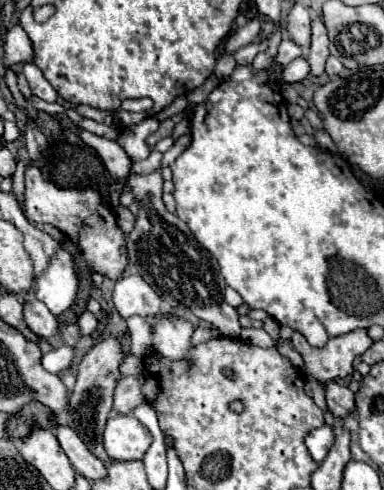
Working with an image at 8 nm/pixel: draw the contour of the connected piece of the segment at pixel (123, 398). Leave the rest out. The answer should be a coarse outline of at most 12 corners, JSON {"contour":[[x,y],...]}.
{"contour":[[144,374],[124,376],[114,392],[118,414],[146,402]]}

